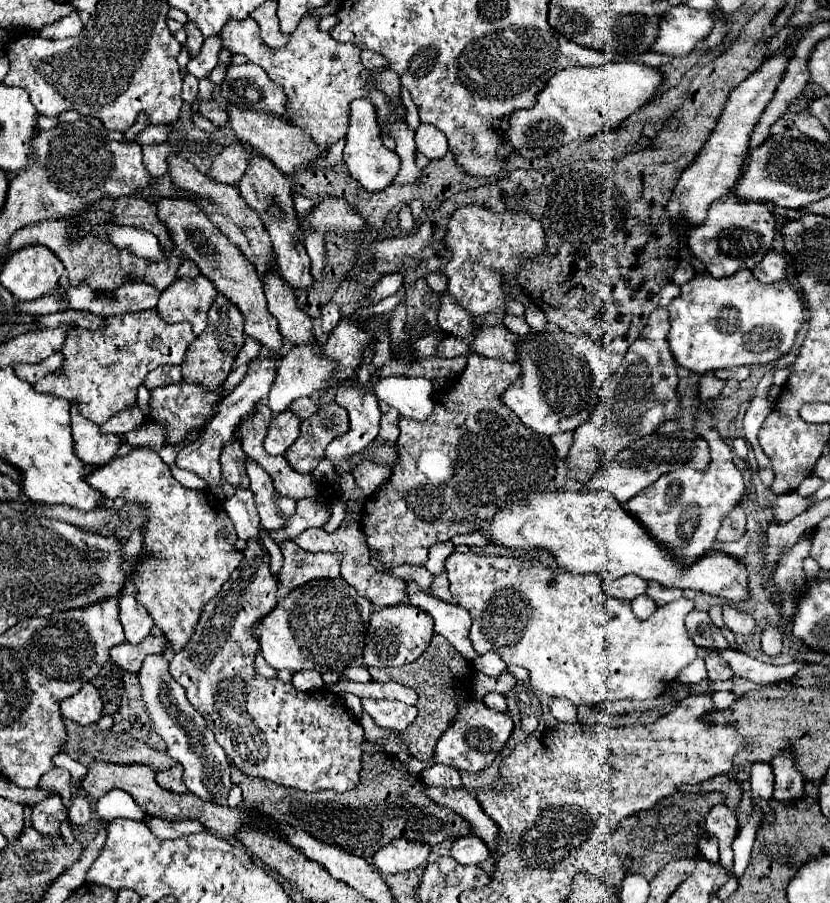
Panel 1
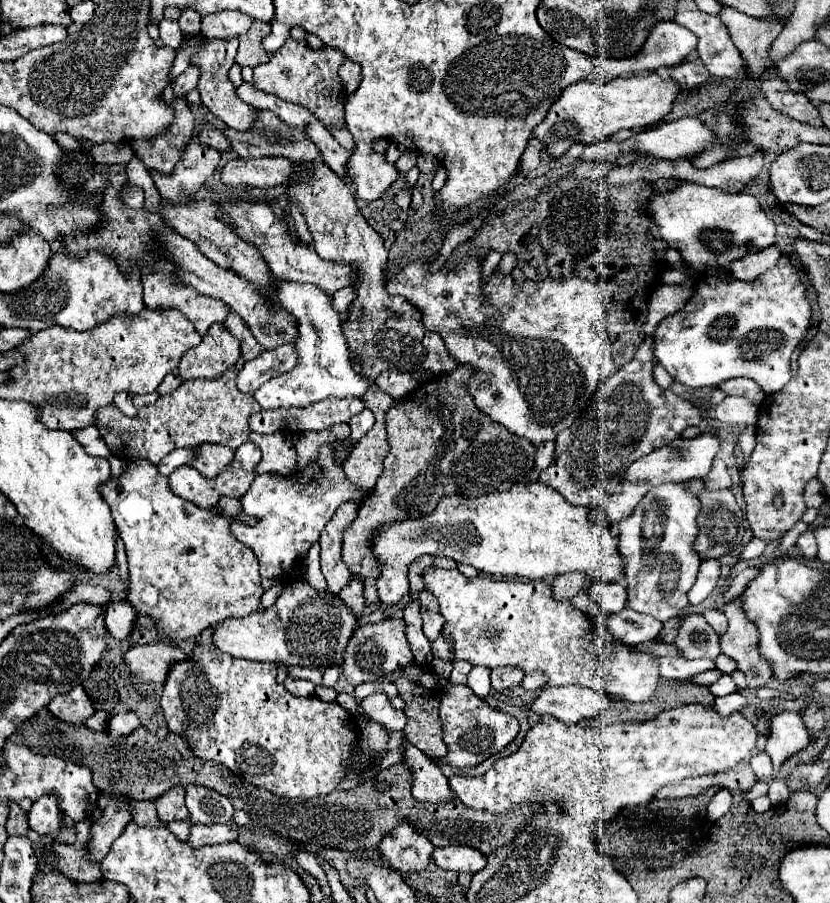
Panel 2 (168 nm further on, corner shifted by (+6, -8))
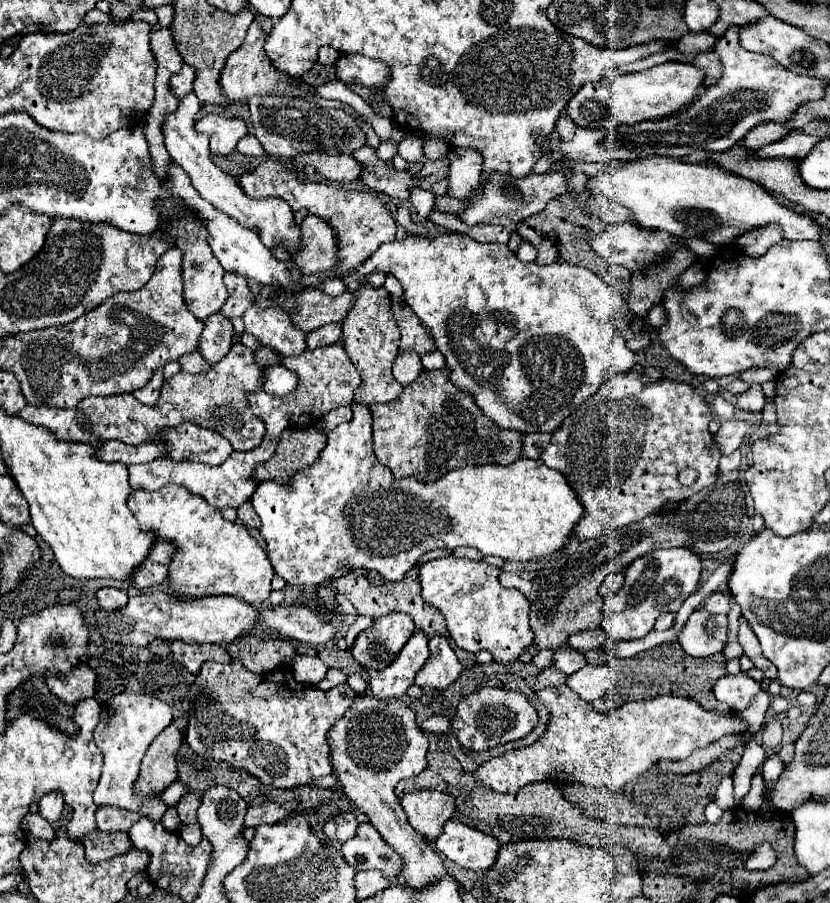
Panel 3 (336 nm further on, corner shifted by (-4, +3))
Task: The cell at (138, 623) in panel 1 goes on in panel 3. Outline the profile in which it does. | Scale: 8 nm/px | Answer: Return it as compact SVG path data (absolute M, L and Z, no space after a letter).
M101 588L95 592L95 598L105 610L117 610L127 604L127 592L119 588Z

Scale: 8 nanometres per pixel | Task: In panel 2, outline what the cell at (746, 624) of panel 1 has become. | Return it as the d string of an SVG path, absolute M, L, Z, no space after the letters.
M707 609L707 611L703 613L703 617L705 617L705 621L707 621L719 635L725 633L725 629L727 629L727 619L725 619L725 615L723 615L721 611L717 611L717 609Z

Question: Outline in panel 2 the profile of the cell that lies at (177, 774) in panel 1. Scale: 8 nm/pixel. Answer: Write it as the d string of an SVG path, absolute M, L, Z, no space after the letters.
M177 785L177 789L169 789L169 793L163 793L161 797L157 797L155 809L157 809L157 817L161 821L181 821L181 819L189 819L189 811L185 807L185 789L181 789Z

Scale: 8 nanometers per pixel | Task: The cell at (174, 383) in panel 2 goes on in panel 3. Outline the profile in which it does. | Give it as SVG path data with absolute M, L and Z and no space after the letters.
M199 352L185 354L185 356L179 358L179 362L181 362L181 368L189 374L205 374L205 372L211 370L211 364L205 358L201 358Z

